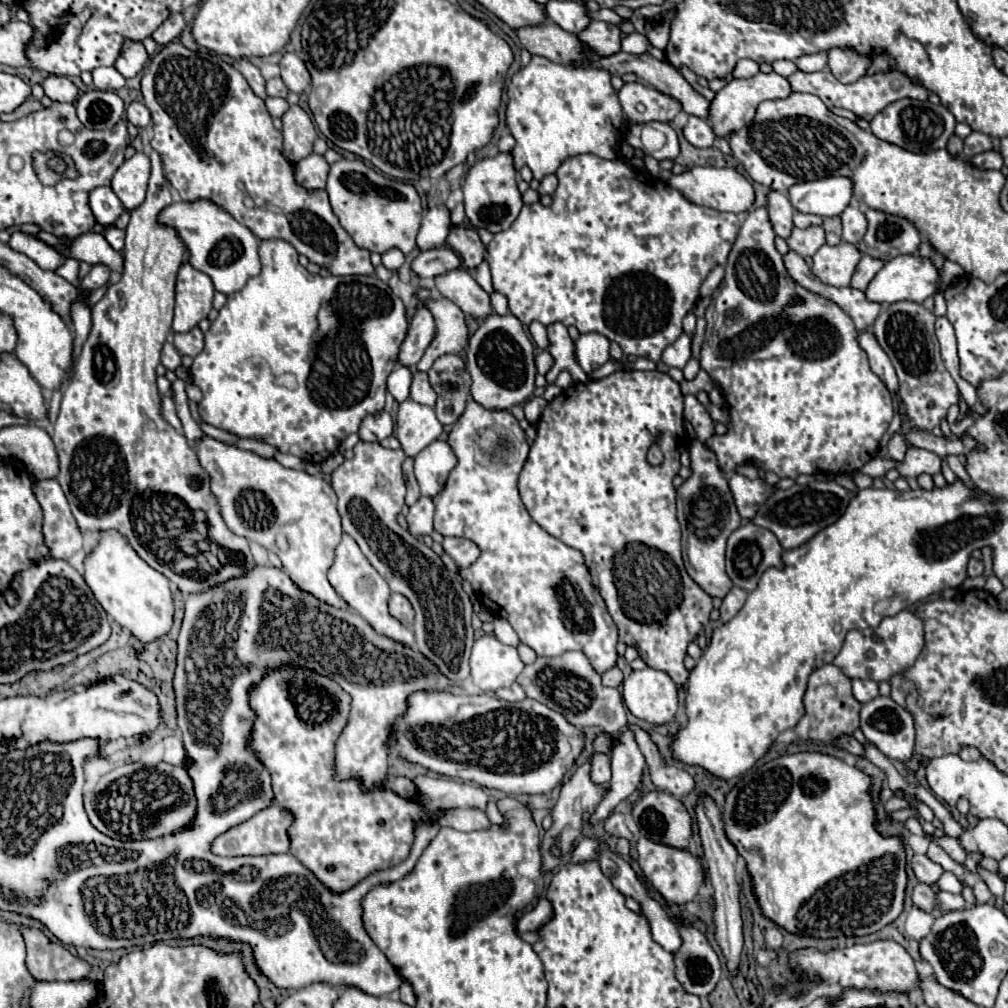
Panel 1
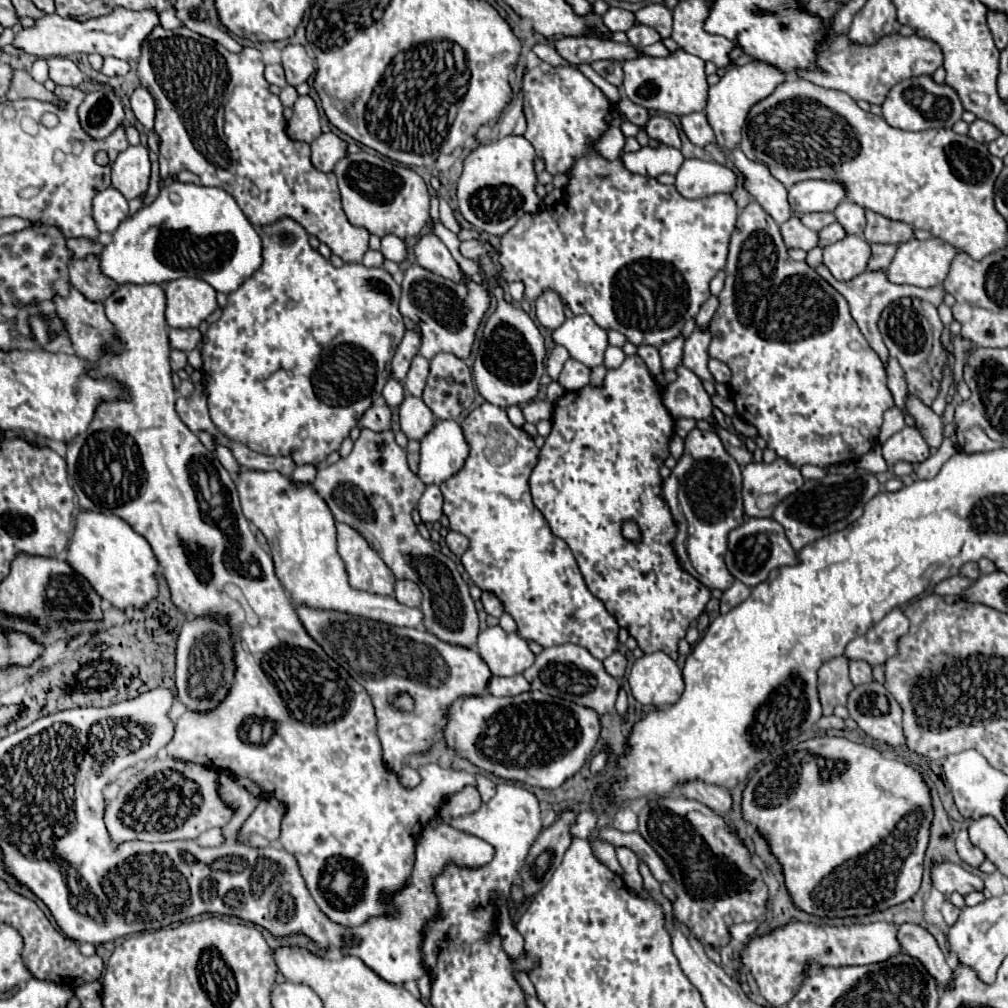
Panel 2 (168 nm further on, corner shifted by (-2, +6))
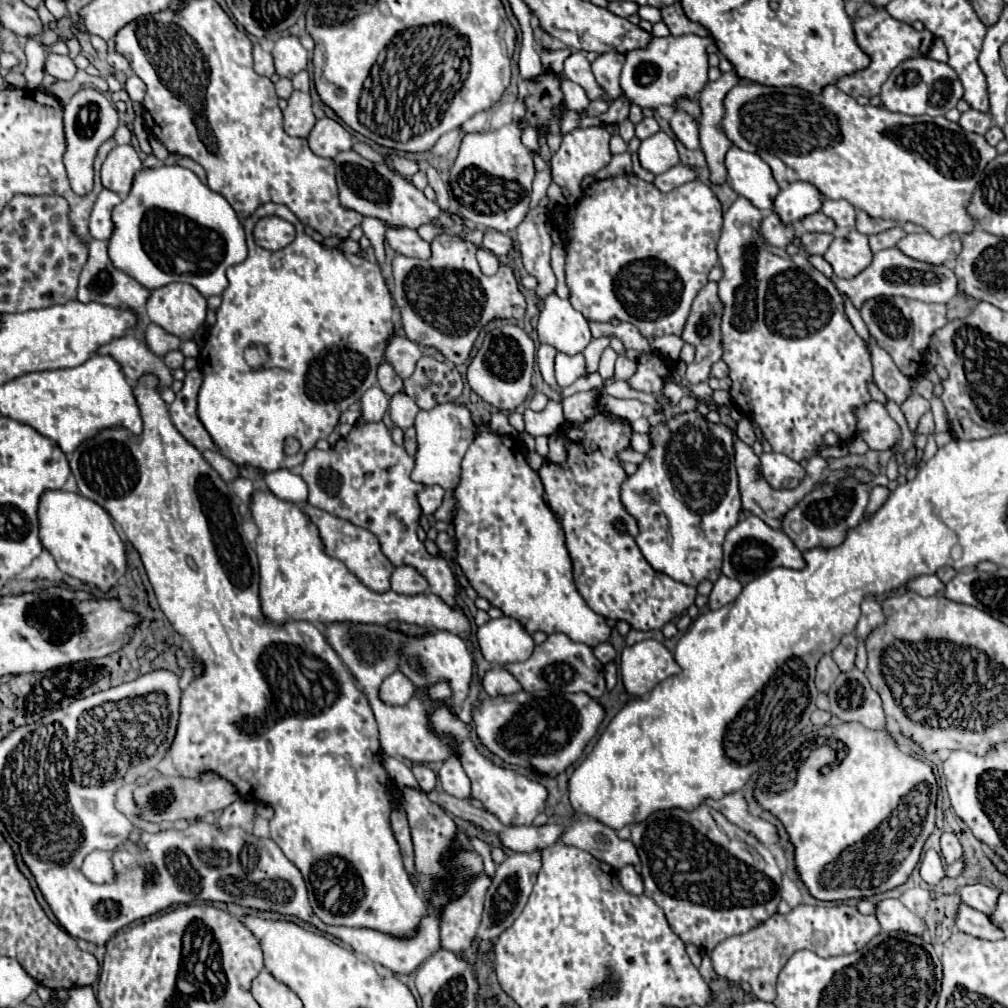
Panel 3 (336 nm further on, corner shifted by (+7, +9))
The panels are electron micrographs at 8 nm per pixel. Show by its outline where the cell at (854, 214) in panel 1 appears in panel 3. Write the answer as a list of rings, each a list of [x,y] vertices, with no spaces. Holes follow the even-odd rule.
[[[824,199],[822,203],[822,211],[824,215],[828,215],[830,219],[834,219],[836,227],[854,227],[854,207],[848,201],[832,201],[832,199]]]

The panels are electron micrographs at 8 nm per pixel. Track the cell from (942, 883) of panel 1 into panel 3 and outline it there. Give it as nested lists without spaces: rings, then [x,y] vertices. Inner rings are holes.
[[[964,903],[958,907],[954,923],[956,923],[956,927],[960,931],[964,931],[964,933],[968,933],[972,937],[982,937],[982,939],[992,939],[992,941],[1006,937],[1006,933],[1000,931],[1000,929],[996,929],[988,921],[988,917],[984,913],[980,913],[980,911],[964,905]]]

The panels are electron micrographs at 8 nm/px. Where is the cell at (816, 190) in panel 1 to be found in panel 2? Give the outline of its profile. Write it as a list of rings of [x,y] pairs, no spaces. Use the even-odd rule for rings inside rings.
[[[803,180],[789,190],[789,204],[793,212],[833,212],[845,200],[845,188],[839,182]]]

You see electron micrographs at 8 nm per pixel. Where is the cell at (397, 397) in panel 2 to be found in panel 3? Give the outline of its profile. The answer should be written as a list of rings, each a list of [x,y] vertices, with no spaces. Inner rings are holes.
[[[370,387],[362,395],[362,421],[380,421],[388,409],[388,397],[380,387]]]

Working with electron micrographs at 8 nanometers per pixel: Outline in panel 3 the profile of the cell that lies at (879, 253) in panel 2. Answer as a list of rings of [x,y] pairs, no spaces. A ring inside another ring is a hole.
[[[898,225],[898,227],[888,229],[888,231],[884,231],[884,233],[872,235],[872,237],[870,237],[870,249],[876,253],[876,251],[882,251],[882,249],[894,247],[902,237],[904,237],[904,231],[902,231],[902,227]]]

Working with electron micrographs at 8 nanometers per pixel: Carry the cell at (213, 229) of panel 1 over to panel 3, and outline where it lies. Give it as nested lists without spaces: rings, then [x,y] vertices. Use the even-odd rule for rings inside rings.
[[[160,165],[138,171],[128,197],[114,207],[112,223],[114,229],[108,239],[108,255],[112,265],[150,291],[174,281],[182,281],[194,285],[204,297],[222,295],[222,291],[228,287],[226,269],[242,263],[248,255],[242,223],[230,203],[220,193],[204,185],[190,169],[180,165]]]

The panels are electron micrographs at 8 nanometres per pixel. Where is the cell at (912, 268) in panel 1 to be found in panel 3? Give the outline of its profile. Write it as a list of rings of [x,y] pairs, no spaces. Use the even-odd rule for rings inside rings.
[[[928,231],[904,235],[904,239],[896,243],[896,247],[912,259],[932,265],[942,265],[954,259],[962,249],[958,235],[946,235],[942,239],[934,239]]]

